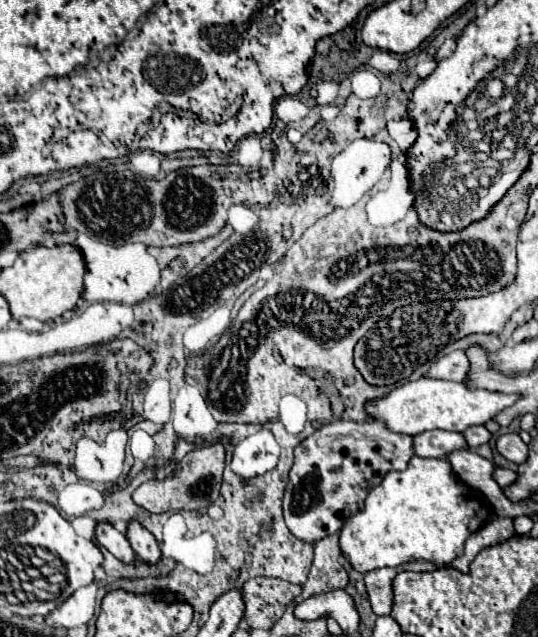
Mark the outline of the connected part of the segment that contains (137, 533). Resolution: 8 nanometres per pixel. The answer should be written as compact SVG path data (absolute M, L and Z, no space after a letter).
M131 520L127 524L127 540L131 542L131 548L135 550L137 558L149 564L155 564L161 558L161 550L157 546L155 536L147 528L143 528L137 520Z

